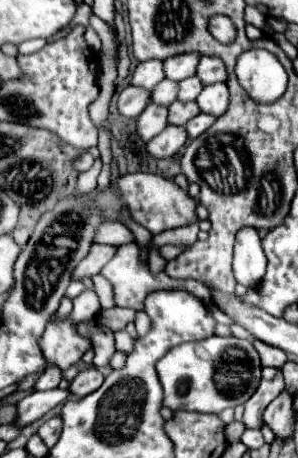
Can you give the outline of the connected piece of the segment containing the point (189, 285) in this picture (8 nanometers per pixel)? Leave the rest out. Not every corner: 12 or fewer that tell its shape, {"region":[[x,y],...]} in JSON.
{"region":[[137,244],[119,246],[103,266],[117,306],[143,310],[153,290],[183,288],[207,306],[209,288],[197,280],[153,276],[139,264]]}

